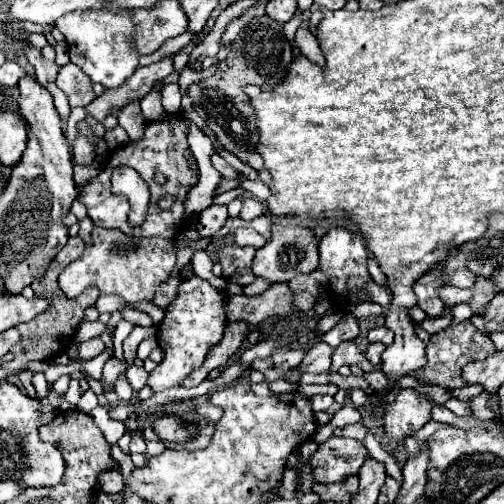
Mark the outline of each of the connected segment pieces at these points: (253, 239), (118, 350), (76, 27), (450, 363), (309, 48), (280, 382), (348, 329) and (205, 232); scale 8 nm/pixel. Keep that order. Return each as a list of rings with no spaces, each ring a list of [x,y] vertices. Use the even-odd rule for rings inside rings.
[[[238,229],[234,237],[236,237],[236,245],[242,245],[242,247],[252,245],[254,249],[260,249],[266,243],[266,239],[260,233],[256,233],[254,229]]]
[[[121,319],[114,330],[114,336],[112,338],[114,345],[114,356],[117,359],[123,360],[123,341],[131,333],[135,326],[124,319]]]
[[[76,11],[60,17],[54,25],[68,43],[70,61],[78,65],[92,79],[92,83],[102,83],[106,89],[120,87],[132,71],[136,71],[138,53],[132,45],[134,23],[130,11]]]
[[[470,321],[466,323],[456,323],[436,335],[432,335],[432,339],[428,341],[428,365],[424,369],[424,377],[428,379],[430,385],[440,385],[444,389],[456,389],[456,387],[464,387],[464,379],[462,379],[462,367],[470,361],[482,361],[488,355],[494,355],[498,349],[496,345],[482,335]]]
[[[304,19],[300,25],[302,27],[298,27],[298,31],[296,31],[296,43],[298,43],[302,55],[306,55],[310,61],[314,61],[318,65],[324,65],[324,57],[322,57],[320,45],[318,45],[316,37],[308,29],[308,19]]]
[[[278,379],[276,381],[269,382],[269,389],[274,394],[294,392],[297,390],[297,387],[297,385],[288,383],[283,379]]]
[[[344,316],[340,322],[323,336],[323,341],[335,348],[346,340],[354,340],[360,333],[358,319]]]
[[[212,205],[208,209],[204,209],[198,217],[198,223],[196,223],[196,231],[200,233],[200,237],[212,237],[220,231],[220,227],[226,223],[228,219],[228,213],[226,213],[226,207],[224,205]]]

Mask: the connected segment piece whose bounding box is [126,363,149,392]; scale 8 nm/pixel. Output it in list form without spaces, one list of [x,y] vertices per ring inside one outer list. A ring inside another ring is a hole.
[[[131,363],[127,368],[127,379],[133,389],[133,391],[139,392],[139,390],[145,386],[149,374],[134,374],[134,364]]]

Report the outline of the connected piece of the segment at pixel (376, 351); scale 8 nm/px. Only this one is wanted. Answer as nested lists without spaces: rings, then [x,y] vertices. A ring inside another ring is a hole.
[[[370,343],[368,349],[366,349],[366,359],[372,363],[372,365],[380,365],[380,355],[384,351],[384,345],[382,343]]]

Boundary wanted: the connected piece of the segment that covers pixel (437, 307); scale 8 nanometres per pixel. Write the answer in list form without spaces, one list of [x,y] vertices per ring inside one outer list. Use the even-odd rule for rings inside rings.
[[[440,267],[430,269],[414,283],[414,293],[418,295],[418,307],[430,313],[430,317],[440,317],[444,313],[444,303],[440,299],[442,271]]]

